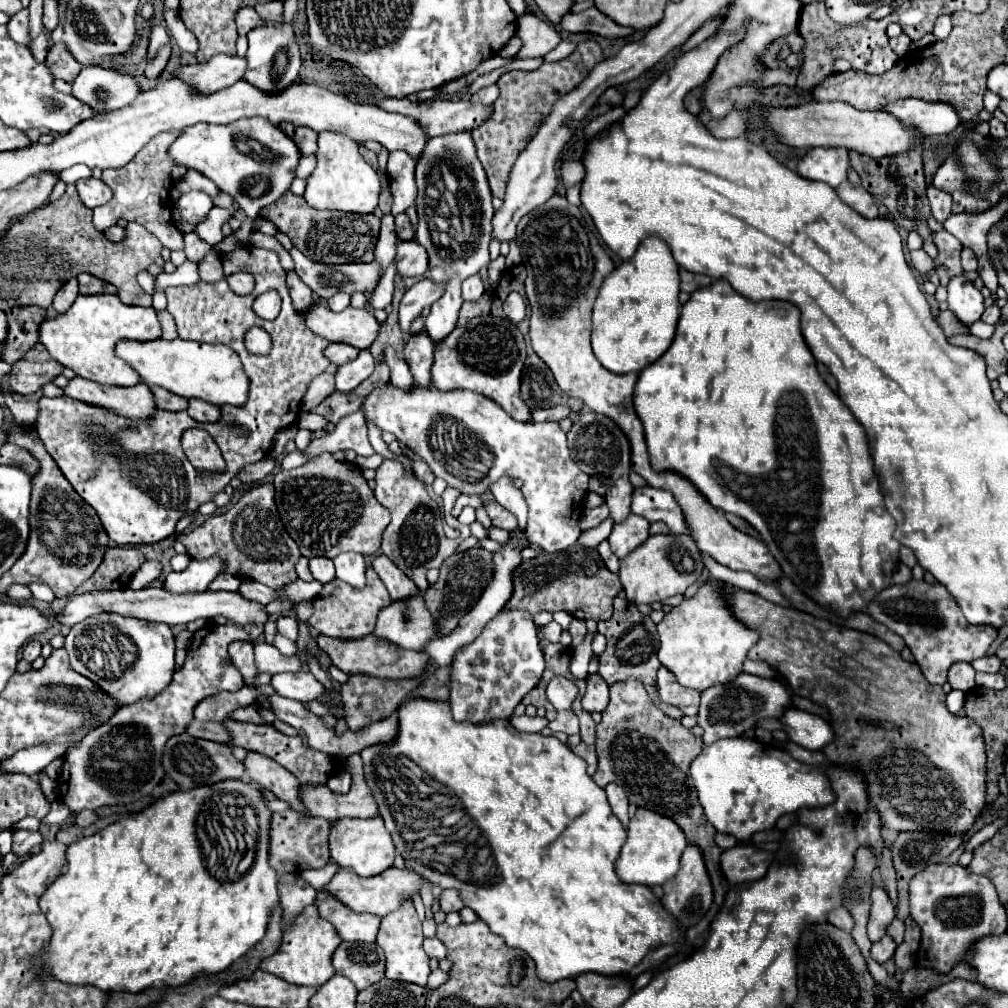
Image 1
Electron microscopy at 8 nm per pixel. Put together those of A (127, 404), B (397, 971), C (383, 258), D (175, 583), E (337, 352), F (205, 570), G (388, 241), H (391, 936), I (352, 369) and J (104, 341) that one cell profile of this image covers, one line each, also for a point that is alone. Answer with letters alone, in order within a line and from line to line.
A
B H
C G
D F
E
I
J

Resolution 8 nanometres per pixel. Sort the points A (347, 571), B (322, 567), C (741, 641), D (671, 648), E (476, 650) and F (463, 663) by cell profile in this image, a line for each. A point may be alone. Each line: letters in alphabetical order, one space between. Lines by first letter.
A
B
C D
E F

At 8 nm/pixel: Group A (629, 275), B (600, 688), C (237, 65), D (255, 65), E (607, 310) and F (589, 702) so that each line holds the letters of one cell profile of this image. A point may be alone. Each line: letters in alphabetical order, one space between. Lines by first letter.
A E
B F
C
D

